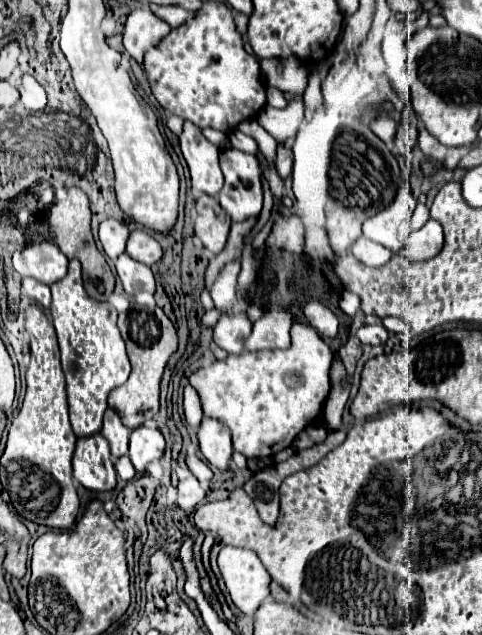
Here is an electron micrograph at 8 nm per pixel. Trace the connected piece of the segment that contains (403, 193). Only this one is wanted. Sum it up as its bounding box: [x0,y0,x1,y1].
[362,163,416,253]

